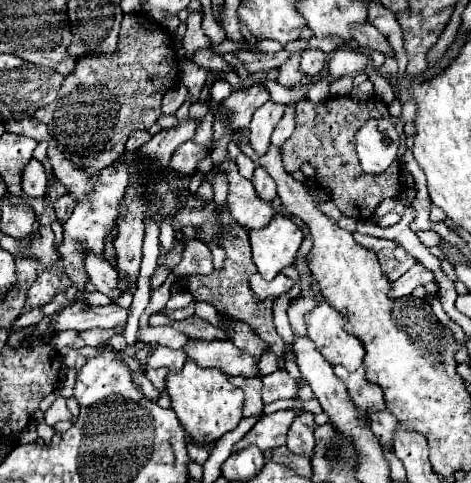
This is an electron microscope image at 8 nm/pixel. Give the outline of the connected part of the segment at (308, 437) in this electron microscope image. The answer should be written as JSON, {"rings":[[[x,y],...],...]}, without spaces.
{"rings":[[[301,410],[295,416],[295,420],[291,422],[291,428],[287,432],[287,448],[291,452],[305,454],[309,458],[313,456],[313,446],[315,446],[315,440],[313,440],[313,430],[315,430],[313,416],[315,414]]]}

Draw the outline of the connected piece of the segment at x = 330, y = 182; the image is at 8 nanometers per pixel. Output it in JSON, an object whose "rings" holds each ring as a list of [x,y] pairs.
{"rings":[[[343,96],[343,98],[327,98],[321,104],[313,104],[311,100],[299,100],[295,104],[295,132],[293,136],[281,146],[281,156],[287,172],[299,170],[301,162],[307,160],[315,168],[315,180],[321,184],[323,190],[329,192],[335,206],[351,218],[367,220],[381,200],[395,198],[403,190],[399,182],[399,168],[401,168],[401,156],[405,152],[405,134],[403,134],[403,118],[393,118],[395,128],[401,134],[401,144],[397,158],[383,174],[365,174],[359,166],[359,158],[355,152],[355,132],[361,124],[369,118],[383,118],[380,112],[385,112],[385,118],[391,118],[387,106],[381,98],[369,98],[365,102],[359,102],[355,98]]]}

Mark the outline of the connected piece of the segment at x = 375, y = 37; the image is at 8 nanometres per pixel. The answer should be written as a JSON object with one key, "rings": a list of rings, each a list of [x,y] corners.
{"rings":[[[355,24],[355,28],[351,28],[351,34],[355,40],[359,40],[361,46],[369,46],[373,50],[381,50],[383,54],[391,52],[391,46],[387,42],[387,38],[373,26],[373,24]]]}

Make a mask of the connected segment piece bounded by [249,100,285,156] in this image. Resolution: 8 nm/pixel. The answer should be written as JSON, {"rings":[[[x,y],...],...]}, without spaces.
{"rings":[[[265,102],[255,114],[253,120],[249,124],[249,144],[253,146],[253,150],[263,156],[269,150],[269,138],[277,126],[277,122],[283,118],[285,106],[283,104],[275,104],[275,102]]]}

